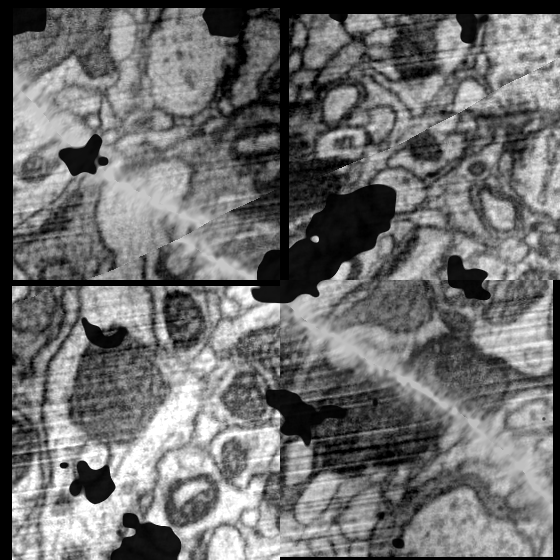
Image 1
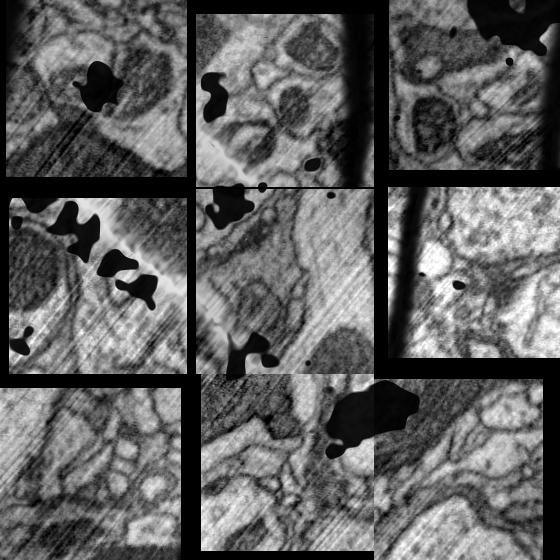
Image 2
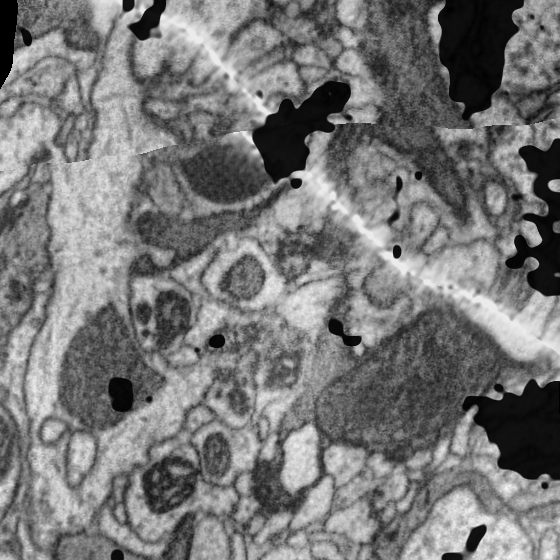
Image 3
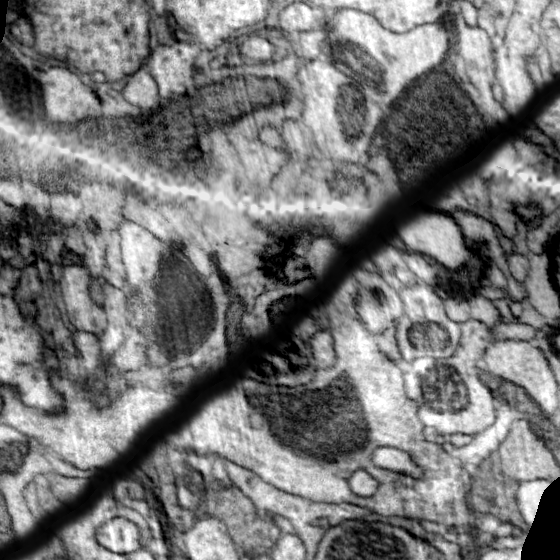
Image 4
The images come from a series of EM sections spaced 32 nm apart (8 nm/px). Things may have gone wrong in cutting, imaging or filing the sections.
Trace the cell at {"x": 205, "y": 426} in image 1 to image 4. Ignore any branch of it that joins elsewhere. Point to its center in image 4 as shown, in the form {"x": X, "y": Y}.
{"x": 387, "y": 341}

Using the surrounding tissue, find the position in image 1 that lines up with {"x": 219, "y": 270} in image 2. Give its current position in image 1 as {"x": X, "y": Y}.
{"x": 22, "y": 252}

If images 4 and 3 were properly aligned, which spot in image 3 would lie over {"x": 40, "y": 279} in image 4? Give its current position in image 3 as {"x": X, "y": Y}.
{"x": 274, "y": 47}

